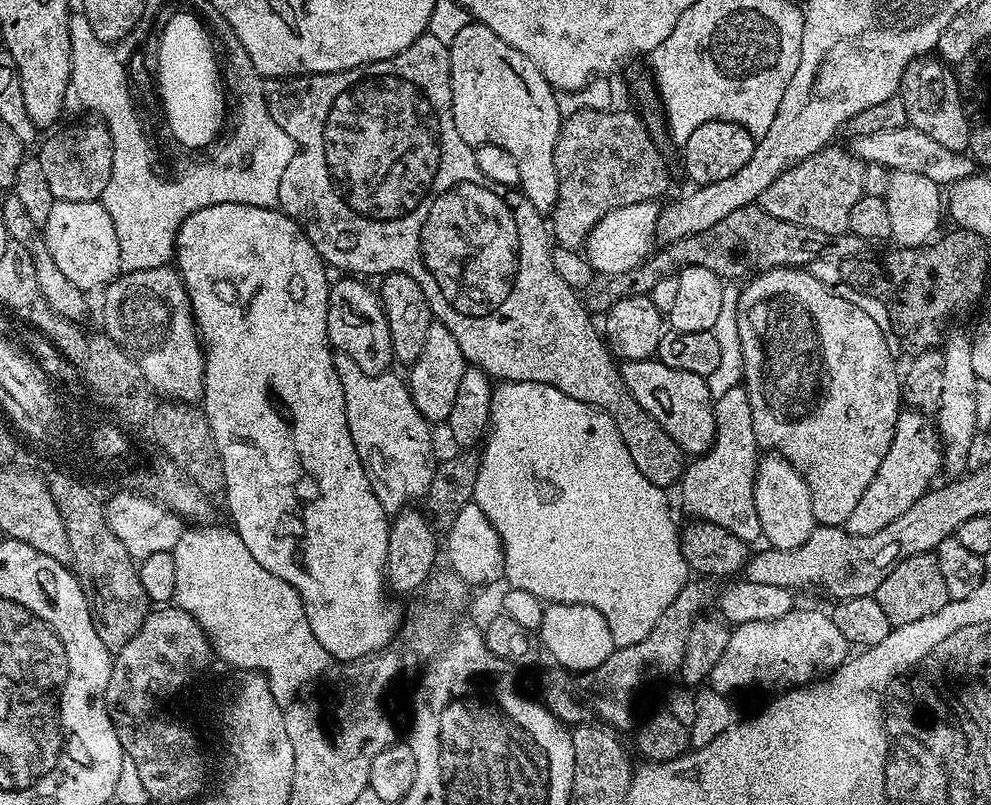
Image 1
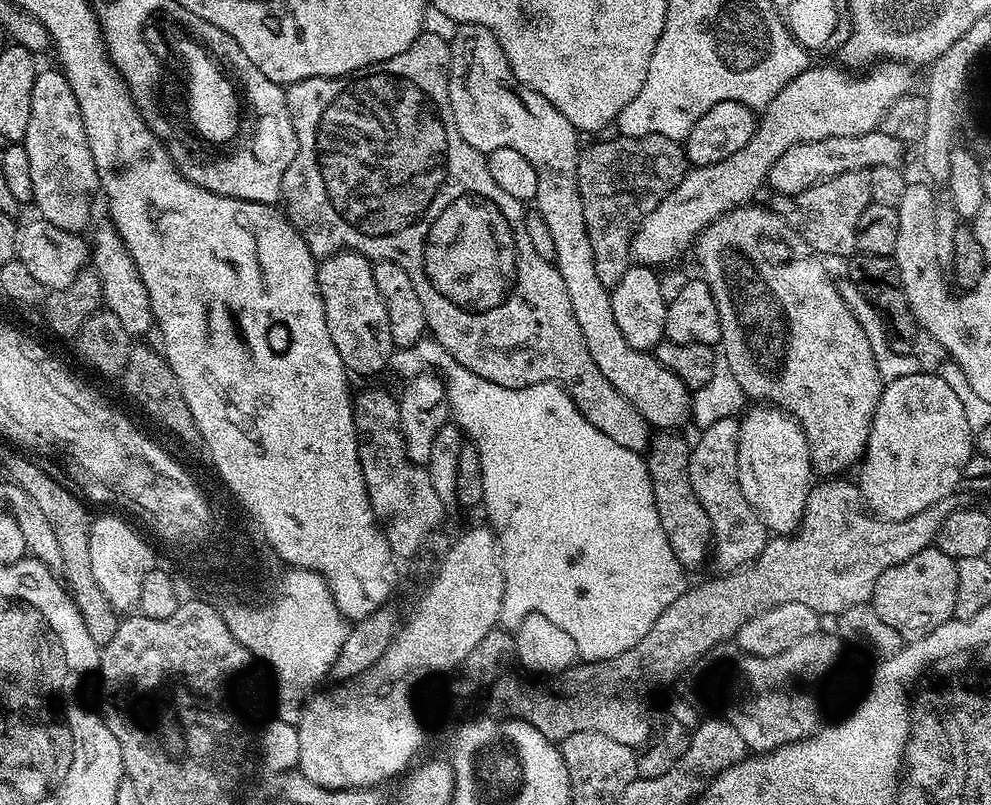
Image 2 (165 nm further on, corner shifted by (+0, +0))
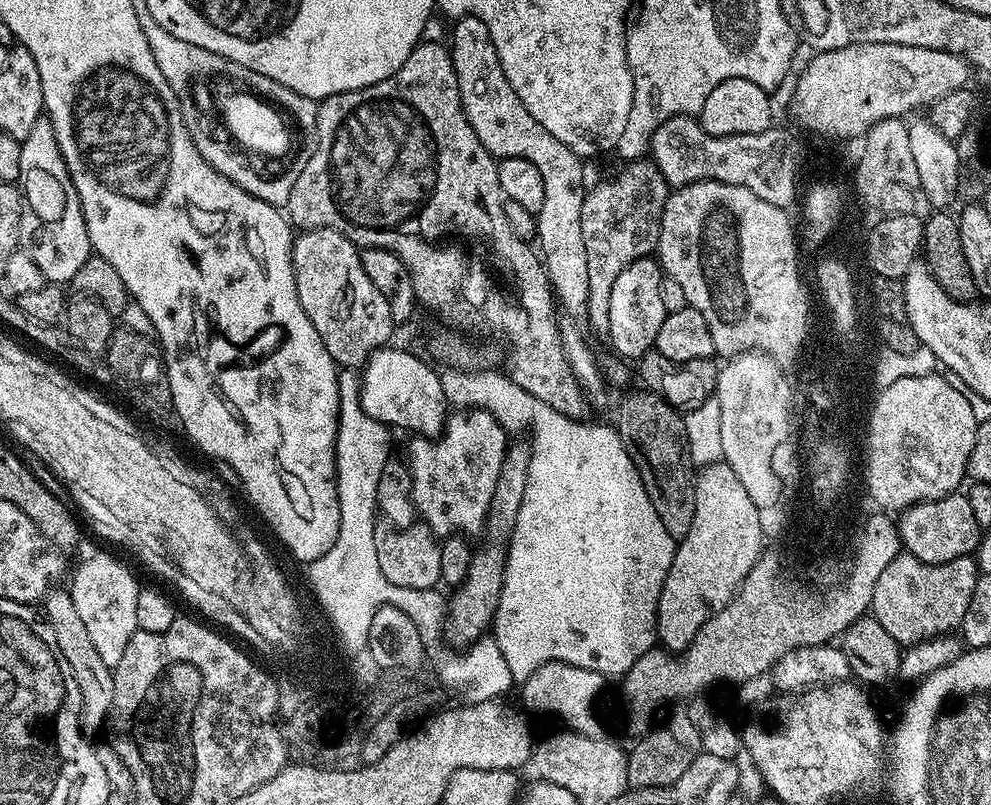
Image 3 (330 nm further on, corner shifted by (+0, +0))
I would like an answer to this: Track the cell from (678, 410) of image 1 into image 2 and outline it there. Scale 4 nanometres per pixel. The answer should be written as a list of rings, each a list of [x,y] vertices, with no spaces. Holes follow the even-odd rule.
[[[461,24],[457,27],[454,38],[450,43],[452,57],[450,58],[450,70],[448,71],[448,89],[450,90],[450,110],[454,114],[454,126],[458,126],[458,134],[462,134],[462,138],[466,138],[466,142],[470,142],[470,146],[474,146],[478,151],[487,154],[503,148],[518,150],[518,154],[526,154],[526,162],[530,162],[530,166],[534,166],[534,174],[538,174],[538,190],[536,191],[534,207],[540,211],[540,216],[544,219],[544,228],[548,231],[549,238],[552,239],[552,252],[556,255],[554,263],[558,274],[562,274],[562,286],[566,286],[566,294],[570,294],[570,306],[574,310],[574,318],[578,318],[578,326],[582,329],[582,338],[586,338],[586,350],[590,350],[590,358],[594,358],[594,366],[598,366],[598,370],[602,370],[606,382],[610,382],[610,386],[614,386],[614,390],[618,390],[618,394],[622,394],[622,398],[626,398],[626,402],[630,402],[635,406],[638,414],[642,414],[642,418],[646,418],[653,429],[676,430],[681,427],[679,424],[686,422],[688,424],[692,410],[692,398],[689,388],[682,382],[682,378],[678,378],[678,374],[674,374],[666,366],[662,366],[662,362],[658,362],[651,351],[640,352],[637,348],[632,348],[630,342],[626,342],[626,338],[622,338],[622,330],[618,330],[618,321],[614,319],[611,291],[606,286],[602,286],[602,282],[598,282],[598,270],[594,270],[594,249],[590,246],[590,234],[586,234],[586,218],[582,214],[582,198],[580,197],[578,178],[576,177],[582,144],[576,141],[578,133],[575,126],[558,110],[554,110],[554,106],[550,102],[546,102],[546,98],[542,98],[542,94],[538,94],[534,90],[530,90],[525,84],[518,82],[518,78],[512,73],[512,67],[502,50],[502,46],[498,46],[498,38],[494,38],[494,34],[486,26]]]

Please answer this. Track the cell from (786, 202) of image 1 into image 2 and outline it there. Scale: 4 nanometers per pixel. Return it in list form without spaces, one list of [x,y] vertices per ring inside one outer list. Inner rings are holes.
[[[862,171],[839,175],[795,196],[777,193],[772,199],[772,210],[800,234],[817,255],[828,257],[855,253],[858,219],[871,203],[872,195],[867,171]]]

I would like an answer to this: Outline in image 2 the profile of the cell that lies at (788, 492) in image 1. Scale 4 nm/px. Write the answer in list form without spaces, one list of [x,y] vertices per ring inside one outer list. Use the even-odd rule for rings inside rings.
[[[750,408],[739,417],[738,482],[742,486],[742,494],[746,494],[746,502],[750,502],[769,533],[795,533],[804,517],[806,498],[814,483],[812,455],[804,431],[799,420],[780,408]]]

